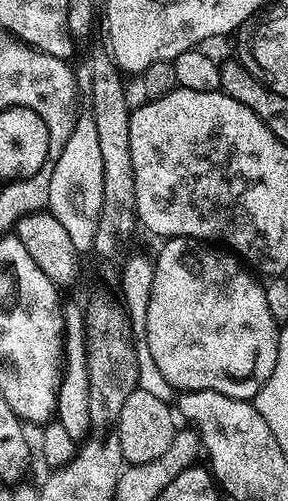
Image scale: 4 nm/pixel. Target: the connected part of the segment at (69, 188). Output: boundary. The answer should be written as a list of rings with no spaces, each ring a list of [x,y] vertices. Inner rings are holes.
[[[90,113],[79,114],[74,120],[74,128],[60,153],[60,157],[54,162],[52,169],[52,181],[48,185],[48,210],[50,214],[64,225],[68,237],[72,237],[72,245],[76,245],[79,253],[86,253],[94,246],[94,230],[98,224],[98,214],[102,204],[102,190],[104,189],[104,165],[101,164],[99,138],[96,135],[96,121]]]

